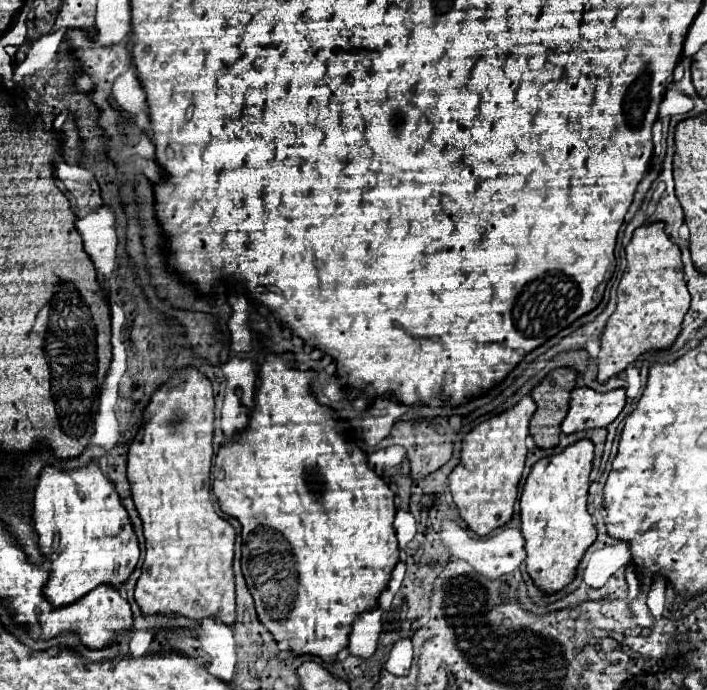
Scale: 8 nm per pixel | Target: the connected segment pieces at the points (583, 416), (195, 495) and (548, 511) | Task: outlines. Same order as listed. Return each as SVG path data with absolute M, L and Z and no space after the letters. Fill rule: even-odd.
M574 388L568 416L560 430L562 434L574 434L590 428L606 428L618 418L626 404L626 392L622 388L600 394L592 388Z
M186 368L176 372L176 378L172 378L170 382L166 382L164 386L160 386L150 404L144 410L144 426L140 428L136 440L130 444L130 452L128 452L128 480L132 486L132 500L136 504L136 510L142 518L142 528L144 528L144 538L146 538L146 558L144 558L144 566L142 566L142 576L136 584L136 602L142 610L144 616L154 616L154 614L164 614L164 616L186 616L192 618L196 622L204 620L204 618L218 618L220 622L232 626L236 622L236 606L234 606L234 574L232 574L232 560L234 560L234 540L236 540L236 532L234 528L222 520L212 504L210 498L210 468L212 468L212 424L214 424L214 392L212 392L212 384L206 376L202 376L196 368Z
M580 440L562 454L536 462L524 484L520 496L520 530L526 540L526 570L544 594L554 594L574 580L584 552L596 540L596 528L586 506L592 458L594 444L590 440Z

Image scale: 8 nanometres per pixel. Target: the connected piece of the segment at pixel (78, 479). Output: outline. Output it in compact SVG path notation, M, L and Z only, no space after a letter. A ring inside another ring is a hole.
M90 464L74 472L60 472L54 466L46 466L42 470L34 492L34 528L38 534L38 548L50 560L50 578L42 592L52 608L70 606L72 602L80 600L90 590L102 584L120 588L134 572L140 558L138 540L132 530L128 512L120 504L114 484L96 464Z

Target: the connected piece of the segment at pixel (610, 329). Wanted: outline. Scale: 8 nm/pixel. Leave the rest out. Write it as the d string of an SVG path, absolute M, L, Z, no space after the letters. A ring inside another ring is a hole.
M664 224L642 226L634 232L632 242L626 246L626 272L618 286L618 306L610 316L604 334L602 350L598 354L598 382L618 376L632 366L638 356L652 350L666 350L680 334L682 318L690 308L690 294L684 282L680 248L664 232Z

